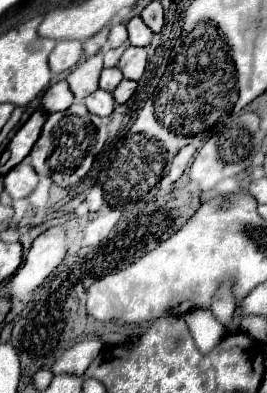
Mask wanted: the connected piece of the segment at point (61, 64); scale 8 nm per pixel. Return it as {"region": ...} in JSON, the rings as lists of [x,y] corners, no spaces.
{"region":[[[62,40],[56,44],[54,52],[50,54],[50,70],[54,74],[60,74],[64,70],[70,70],[82,60],[82,42],[80,40]]]}

